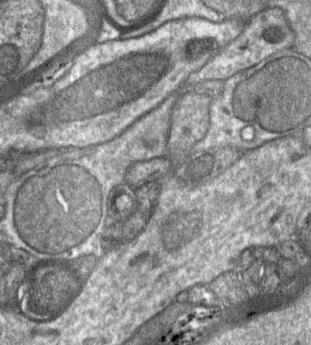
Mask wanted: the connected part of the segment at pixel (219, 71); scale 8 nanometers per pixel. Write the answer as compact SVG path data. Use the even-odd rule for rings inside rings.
M268 7L245 21L242 33L226 47L216 52L198 71L192 73L187 83L197 83L209 79L226 80L237 72L248 69L265 58L284 49L293 47L294 33L285 14L275 7Z

